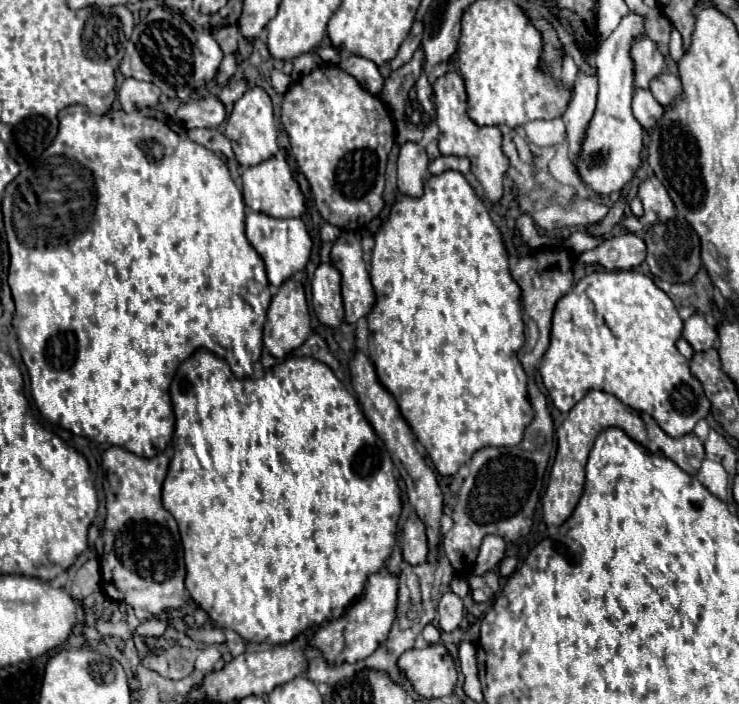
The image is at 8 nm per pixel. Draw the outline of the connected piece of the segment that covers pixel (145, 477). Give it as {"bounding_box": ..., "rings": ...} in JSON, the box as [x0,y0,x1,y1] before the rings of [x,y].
{"bounding_box":[101,446,185,620],"rings":[[[111,446],[103,454],[103,468],[107,474],[105,482],[105,498],[107,498],[107,518],[101,530],[103,538],[103,554],[101,554],[101,588],[105,596],[115,602],[129,604],[139,620],[149,620],[163,610],[179,608],[185,598],[185,562],[183,562],[183,546],[177,530],[175,518],[161,504],[161,486],[167,474],[169,458],[165,454],[157,454],[153,458],[141,458],[133,452]]]}

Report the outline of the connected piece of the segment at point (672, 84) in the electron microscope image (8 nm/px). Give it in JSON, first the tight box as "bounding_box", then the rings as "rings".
{"bounding_box":[649,70,681,106],"rings":[[[663,70],[659,76],[655,76],[649,82],[649,90],[661,106],[669,106],[673,102],[673,98],[677,98],[681,94],[681,80],[679,80],[679,76]]]}

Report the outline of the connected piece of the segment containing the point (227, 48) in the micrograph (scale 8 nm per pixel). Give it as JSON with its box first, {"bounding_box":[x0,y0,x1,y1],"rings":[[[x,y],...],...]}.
{"bounding_box":[217,26,239,54],"rings":[[[227,26],[227,28],[217,30],[217,42],[219,42],[223,54],[237,52],[237,38],[239,38],[237,26]]]}

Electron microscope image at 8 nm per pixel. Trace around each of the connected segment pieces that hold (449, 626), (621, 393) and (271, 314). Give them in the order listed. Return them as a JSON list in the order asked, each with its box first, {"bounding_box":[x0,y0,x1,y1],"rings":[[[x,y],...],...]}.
[{"bounding_box":[437,592,465,632],"rings":[[[445,592],[439,602],[437,614],[439,614],[439,628],[443,632],[453,632],[455,628],[459,628],[465,614],[463,600],[453,592]]]},{"bounding_box":[539,270,711,438],"rings":[[[611,270],[611,272],[593,272],[593,274],[587,274],[583,276],[573,288],[571,292],[567,292],[567,296],[559,298],[559,304],[555,304],[555,316],[551,320],[551,344],[547,348],[547,352],[543,354],[541,358],[541,364],[539,364],[539,374],[543,378],[543,384],[555,404],[557,410],[561,412],[569,412],[589,390],[601,390],[601,392],[607,392],[607,394],[613,394],[615,398],[619,398],[623,404],[627,404],[629,408],[633,410],[639,410],[639,412],[647,412],[649,416],[653,416],[653,420],[673,438],[677,436],[683,436],[683,434],[689,434],[693,430],[693,426],[705,418],[709,414],[709,408],[711,408],[711,402],[709,398],[705,396],[703,392],[703,386],[701,382],[691,376],[689,372],[689,362],[679,354],[677,350],[677,340],[681,338],[681,332],[683,332],[683,320],[679,318],[679,312],[673,304],[673,300],[661,290],[655,286],[655,282],[641,274],[641,272],[635,272],[635,270]]]},{"bounding_box":[263,280,311,360],"rings":[[[287,280],[279,292],[273,296],[273,302],[267,310],[267,324],[263,332],[263,342],[267,350],[277,358],[283,360],[291,350],[299,348],[307,338],[311,336],[311,318],[307,310],[307,300],[305,300],[305,290],[299,282]]]}]

